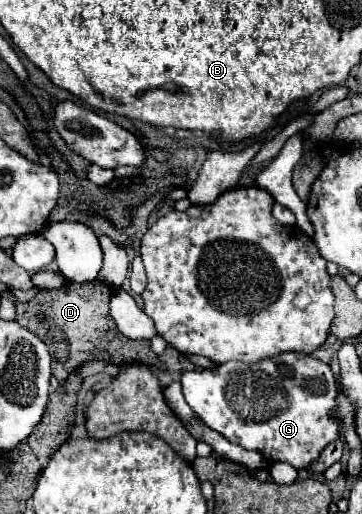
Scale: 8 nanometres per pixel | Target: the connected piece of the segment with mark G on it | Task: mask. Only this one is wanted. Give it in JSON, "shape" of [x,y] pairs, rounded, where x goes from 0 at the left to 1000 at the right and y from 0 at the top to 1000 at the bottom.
{"shape":[[[793,685],[710,708],[622,704],[588,720],[506,724],[500,751],[511,778],[577,833],[599,837],[644,864],[721,879],[749,899],[793,899],[820,914],[848,911],[865,895],[881,891],[887,875],[909,860],[936,852],[936,829],[909,813],[909,798],[925,794],[931,767],[920,724],[909,708],[865,696],[859,689]]]}

